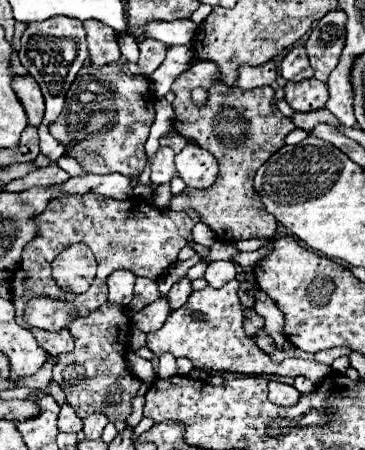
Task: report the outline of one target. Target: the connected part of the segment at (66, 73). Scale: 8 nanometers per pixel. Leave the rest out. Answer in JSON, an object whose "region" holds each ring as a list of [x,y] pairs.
{"region":[[[53,16],[51,20],[41,20],[37,24],[41,24],[41,26],[35,34],[31,32],[31,28],[25,30],[25,34],[21,36],[21,48],[17,54],[19,54],[21,64],[29,70],[29,74],[37,80],[37,84],[43,90],[47,110],[45,110],[45,118],[39,126],[41,152],[55,162],[65,154],[65,148],[47,132],[47,126],[59,116],[59,112],[63,108],[65,92],[69,90],[69,86],[75,80],[81,66],[85,64],[89,50],[87,50],[87,42],[85,42],[85,30],[81,28],[79,20],[67,18],[67,16]]]}

